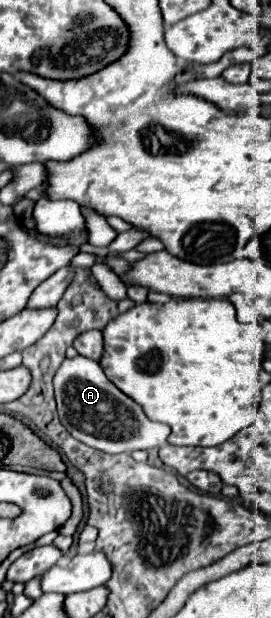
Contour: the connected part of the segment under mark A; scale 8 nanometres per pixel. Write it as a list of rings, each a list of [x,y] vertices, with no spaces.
[[[82,355],[66,359],[54,375],[54,391],[60,423],[74,439],[98,451],[124,453],[136,449],[162,447],[168,441],[168,425],[148,419],[144,409],[140,409],[136,401],[130,401],[124,393],[120,393],[120,389],[116,389],[116,385],[108,381],[96,361],[90,361]]]

